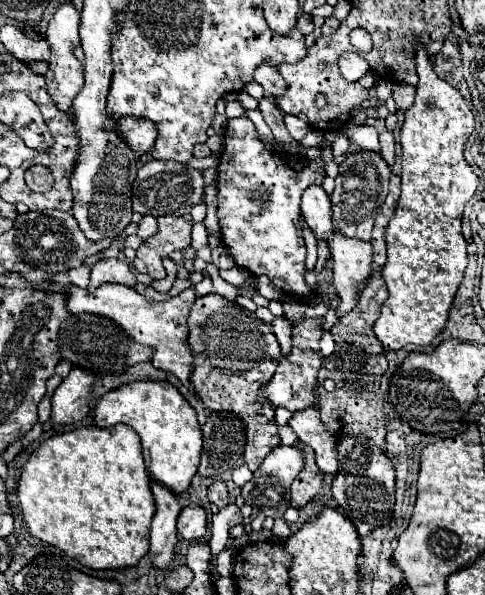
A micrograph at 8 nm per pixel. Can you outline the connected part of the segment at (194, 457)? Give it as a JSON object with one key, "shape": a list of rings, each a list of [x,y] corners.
{"shape":[[[137,380],[107,392],[95,408],[95,424],[101,428],[115,424],[131,426],[141,438],[149,476],[175,494],[189,488],[201,458],[201,426],[195,410],[171,382]]]}

